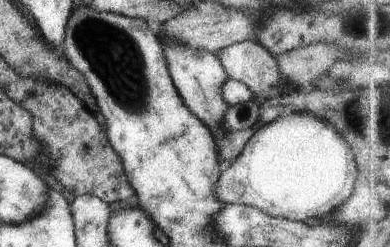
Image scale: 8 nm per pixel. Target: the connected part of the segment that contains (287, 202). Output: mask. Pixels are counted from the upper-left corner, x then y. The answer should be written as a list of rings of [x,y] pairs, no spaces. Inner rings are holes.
[[[290,113],[280,115],[256,129],[239,155],[224,165],[213,185],[213,193],[215,199],[225,205],[243,204],[273,217],[306,222],[311,217],[329,219],[329,213],[352,196],[360,183],[362,181],[358,175],[355,157],[335,126],[311,113]]]

